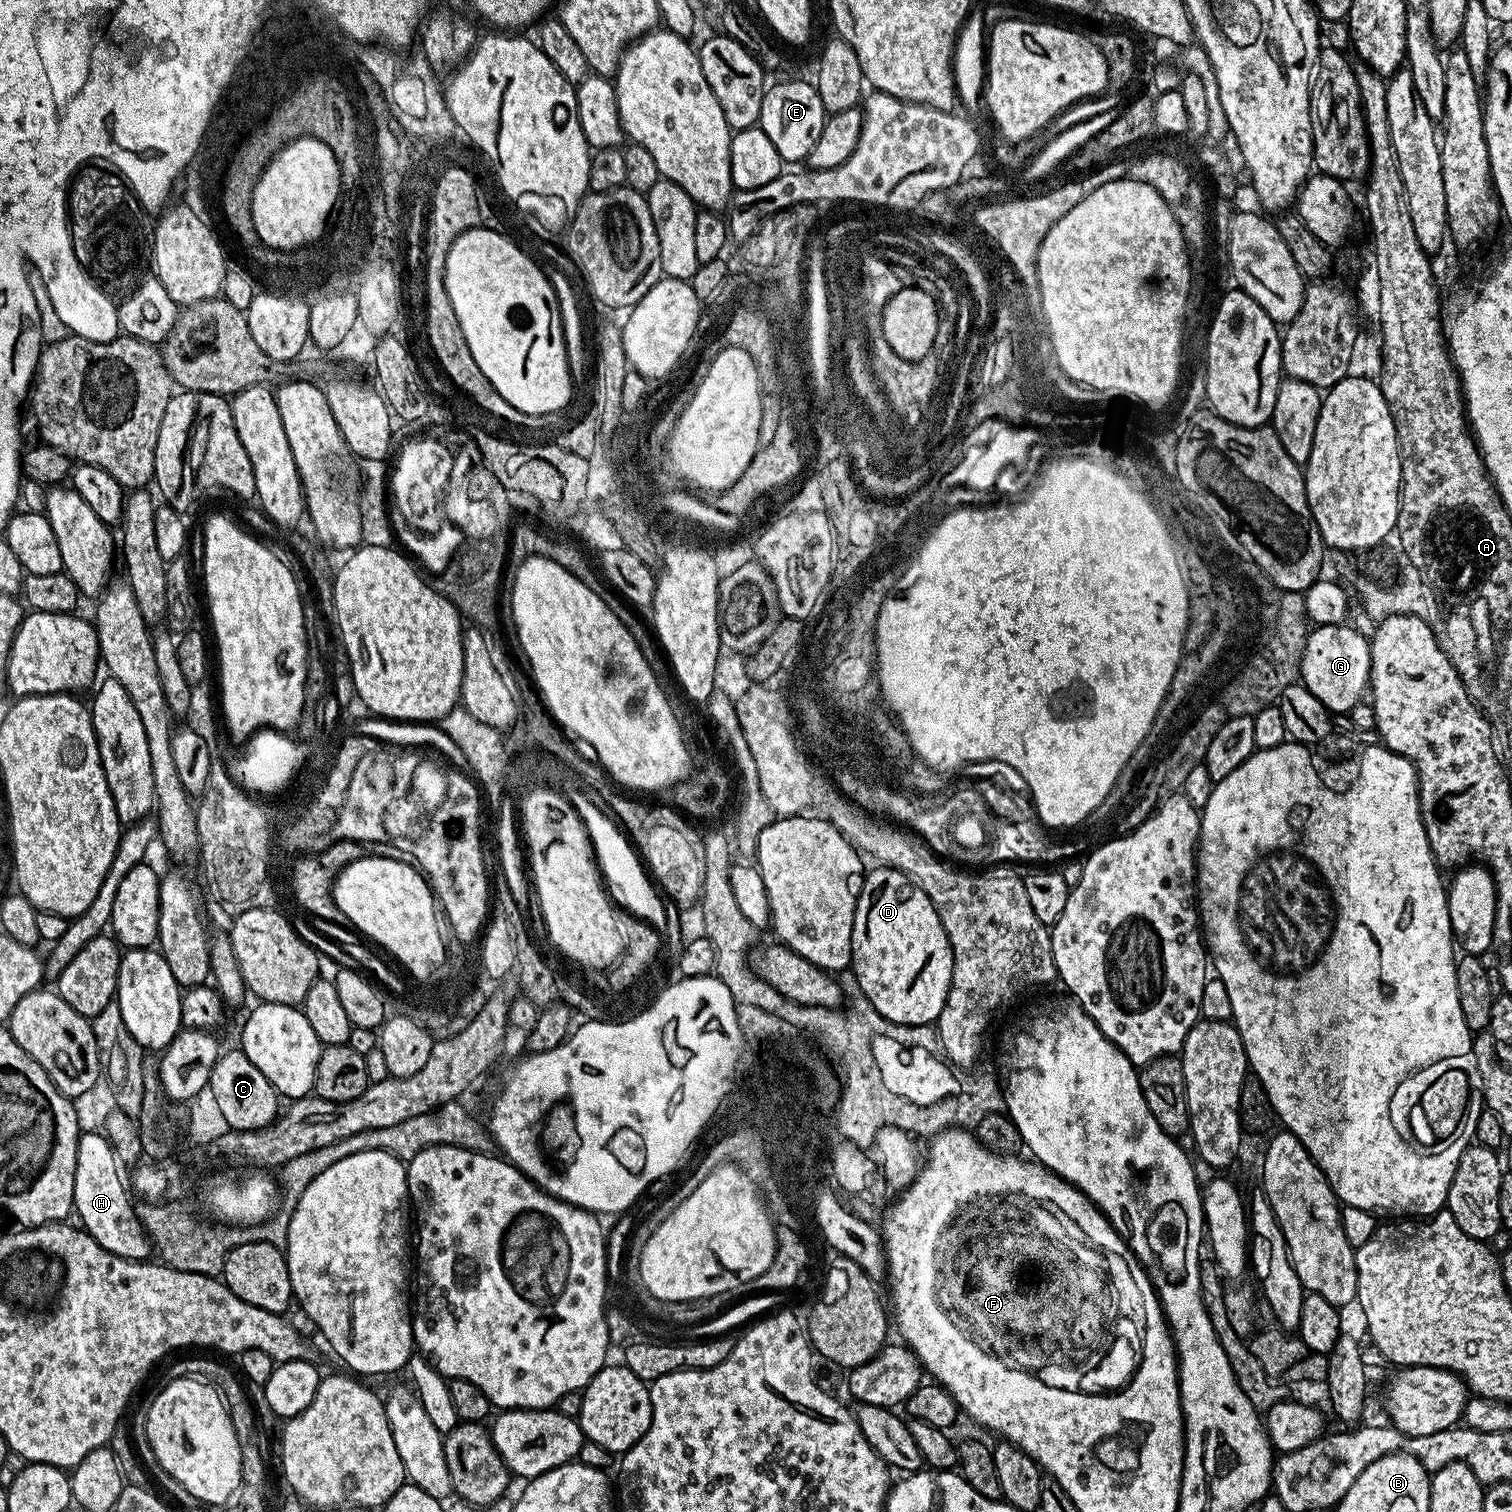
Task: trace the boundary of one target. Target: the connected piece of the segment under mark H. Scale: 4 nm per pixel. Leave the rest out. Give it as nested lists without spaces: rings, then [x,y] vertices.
[[[81,1131],[77,1170],[74,1172],[74,1216],[81,1220],[79,1223],[83,1231],[89,1232],[98,1246],[110,1250],[110,1254],[127,1260],[147,1261],[154,1252],[152,1242],[148,1239],[148,1230],[143,1219],[137,1213],[136,1216],[132,1213],[133,1197],[125,1177],[124,1180],[120,1177],[120,1171],[122,1168],[116,1159],[116,1152],[103,1131]]]

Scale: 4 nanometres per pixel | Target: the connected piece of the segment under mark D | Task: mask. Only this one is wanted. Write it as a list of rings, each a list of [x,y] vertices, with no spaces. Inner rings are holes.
[[[876,866],[865,875],[864,884],[860,887],[860,897],[856,899],[856,909],[854,910],[854,926],[852,927],[852,963],[851,971],[856,973],[857,981],[866,998],[873,1004],[874,1010],[880,1015],[884,1015],[892,1023],[908,1025],[935,1025],[936,1019],[942,1014],[942,1006],[946,1006],[946,994],[952,985],[952,971],[954,970],[954,958],[950,950],[950,942],[946,938],[946,930],[942,930],[942,918],[938,918],[938,910],[934,902],[906,874],[902,874],[893,868]]]

